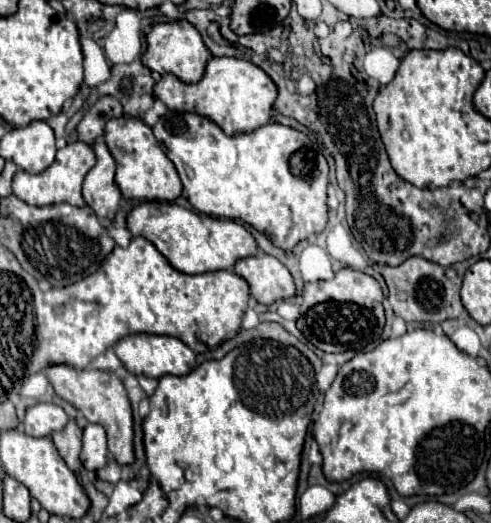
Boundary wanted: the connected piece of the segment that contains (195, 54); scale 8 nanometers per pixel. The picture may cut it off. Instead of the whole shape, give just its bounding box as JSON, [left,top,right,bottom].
[143,20,211,82]

